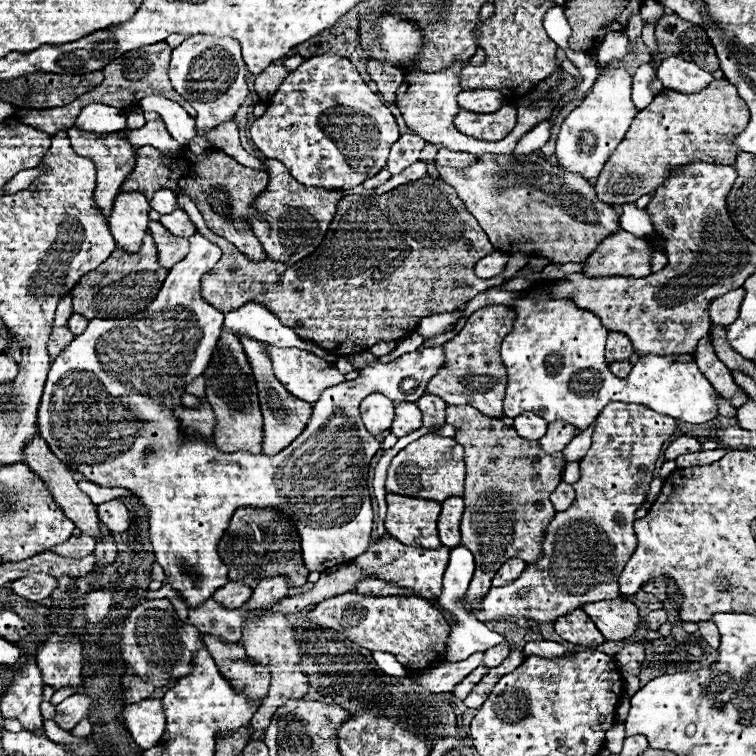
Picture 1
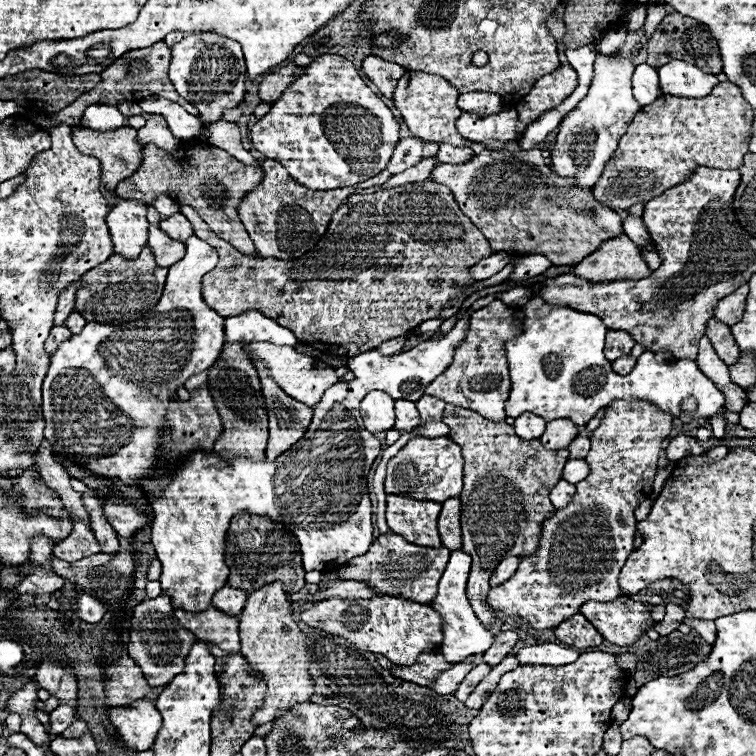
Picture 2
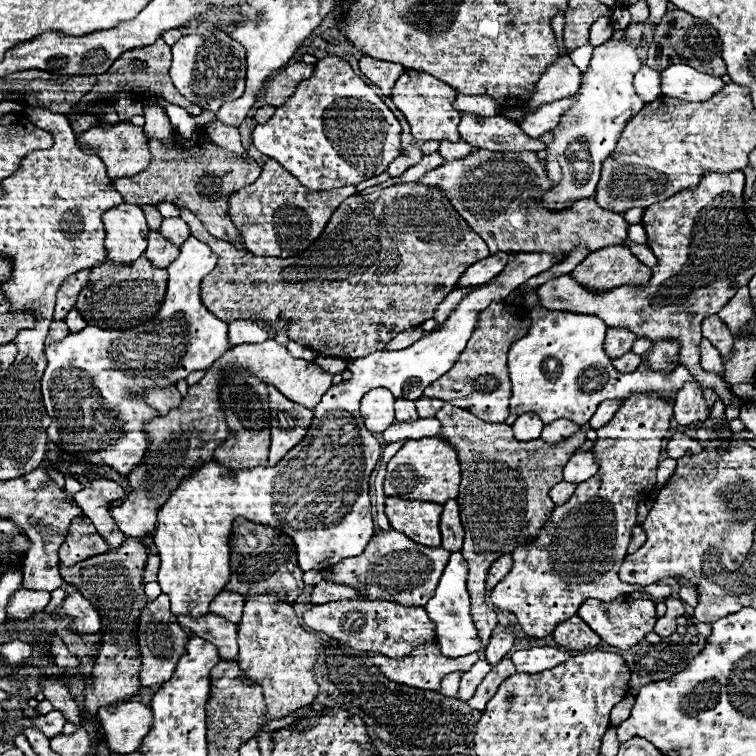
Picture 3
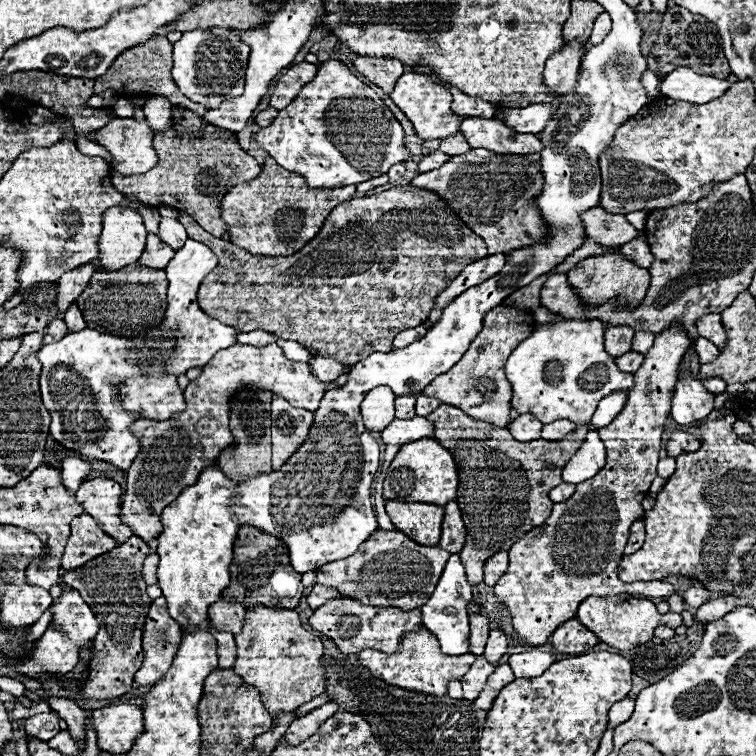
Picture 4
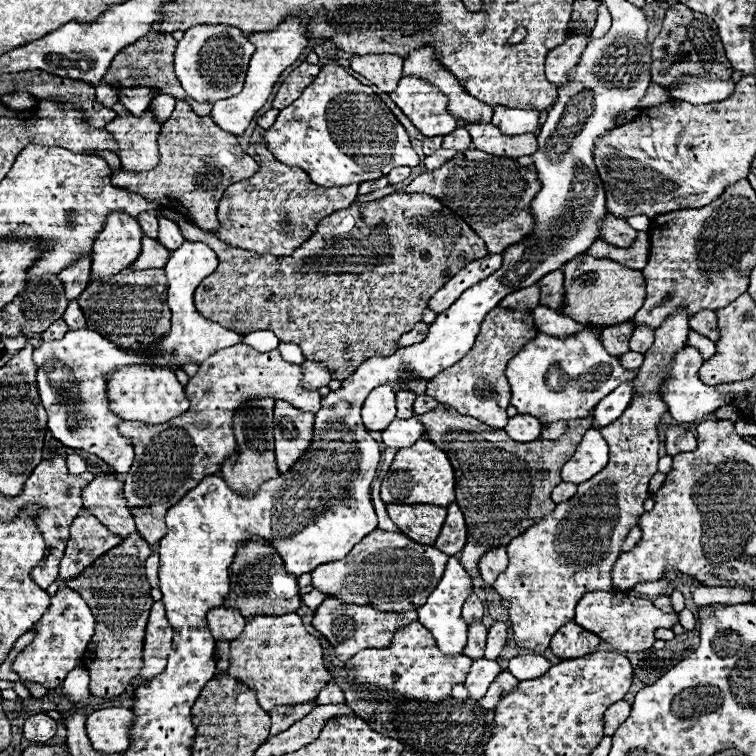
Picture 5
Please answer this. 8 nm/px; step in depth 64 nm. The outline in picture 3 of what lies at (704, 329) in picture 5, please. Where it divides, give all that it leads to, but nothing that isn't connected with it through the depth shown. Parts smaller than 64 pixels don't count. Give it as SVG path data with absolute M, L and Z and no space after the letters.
M716 314L704 318L700 326L702 326L702 336L708 338L720 350L722 356L732 354L732 350L734 350L732 334L730 334L730 330L726 328L726 324Z

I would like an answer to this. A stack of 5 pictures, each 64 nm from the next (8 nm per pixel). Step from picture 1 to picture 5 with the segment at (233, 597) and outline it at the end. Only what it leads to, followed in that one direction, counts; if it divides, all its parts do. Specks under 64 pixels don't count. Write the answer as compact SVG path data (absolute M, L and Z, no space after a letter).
M220 606L220 608L214 608L208 612L208 628L218 642L236 640L242 634L244 626L246 626L246 622L240 616L240 612L236 612L236 610L228 610L228 608Z

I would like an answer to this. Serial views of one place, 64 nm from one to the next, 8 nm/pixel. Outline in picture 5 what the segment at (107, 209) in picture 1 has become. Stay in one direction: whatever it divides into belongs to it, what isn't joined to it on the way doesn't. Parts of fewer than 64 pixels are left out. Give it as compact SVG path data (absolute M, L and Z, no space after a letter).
M148 108L142 116L118 116L108 126L110 134L116 138L120 150L118 156L122 160L122 168L128 172L144 172L152 170L158 162L158 134L160 122L156 122L156 114Z

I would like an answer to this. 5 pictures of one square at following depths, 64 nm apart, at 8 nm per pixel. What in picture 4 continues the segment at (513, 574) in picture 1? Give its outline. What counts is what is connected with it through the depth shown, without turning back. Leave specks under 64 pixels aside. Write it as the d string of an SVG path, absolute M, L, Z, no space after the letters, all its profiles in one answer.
M498 552L494 556L490 556L484 562L484 584L494 586L498 582L498 578L504 574L504 570L508 568L508 552Z

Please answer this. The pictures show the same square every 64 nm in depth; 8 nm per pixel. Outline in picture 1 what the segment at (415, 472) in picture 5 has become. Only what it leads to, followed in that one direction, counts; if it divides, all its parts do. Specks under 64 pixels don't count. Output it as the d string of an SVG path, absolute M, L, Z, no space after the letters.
M426 434L414 440L412 444L408 444L392 458L388 468L386 490L400 496L444 502L450 496L464 494L464 474L466 474L464 448L454 438Z

